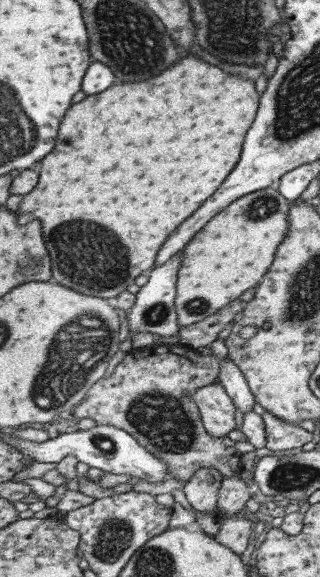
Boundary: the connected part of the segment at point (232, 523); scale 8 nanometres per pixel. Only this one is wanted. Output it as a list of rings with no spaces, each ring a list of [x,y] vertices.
[[[239,513],[237,516],[225,518],[213,539],[239,555],[247,547],[252,526],[249,518]]]

